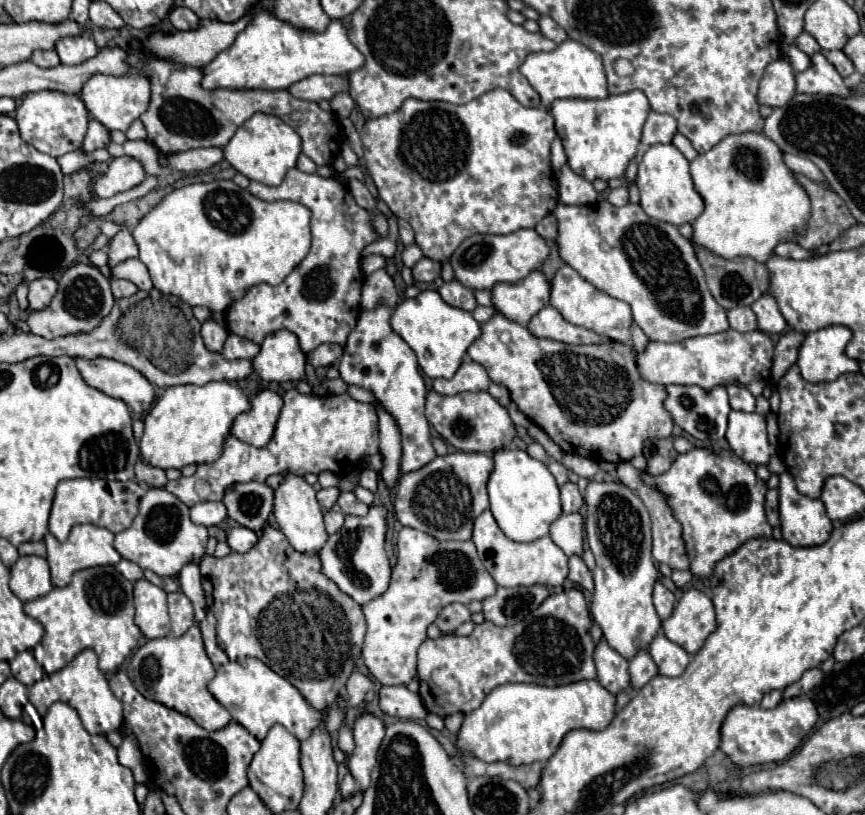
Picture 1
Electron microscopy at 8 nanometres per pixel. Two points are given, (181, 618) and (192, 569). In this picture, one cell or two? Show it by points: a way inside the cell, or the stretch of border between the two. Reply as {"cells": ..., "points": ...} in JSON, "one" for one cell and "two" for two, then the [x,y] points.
{"cells":"two","points":[[179,589],[181,589],[181,591],[184,592],[184,594],[186,594],[186,596],[188,596],[188,598],[192,601],[194,607],[195,623]]}

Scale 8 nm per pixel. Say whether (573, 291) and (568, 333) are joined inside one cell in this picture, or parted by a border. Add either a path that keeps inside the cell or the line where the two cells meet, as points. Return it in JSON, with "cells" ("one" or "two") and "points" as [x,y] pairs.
{"cells":"two","points":[[549,305],[556,308],[564,317],[564,320],[567,320],[570,324],[587,328],[613,341]]}

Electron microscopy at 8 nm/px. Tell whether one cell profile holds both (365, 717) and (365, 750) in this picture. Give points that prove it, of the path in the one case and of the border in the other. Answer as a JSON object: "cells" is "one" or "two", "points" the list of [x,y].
{"cells":"one","points":[[376,727]]}

